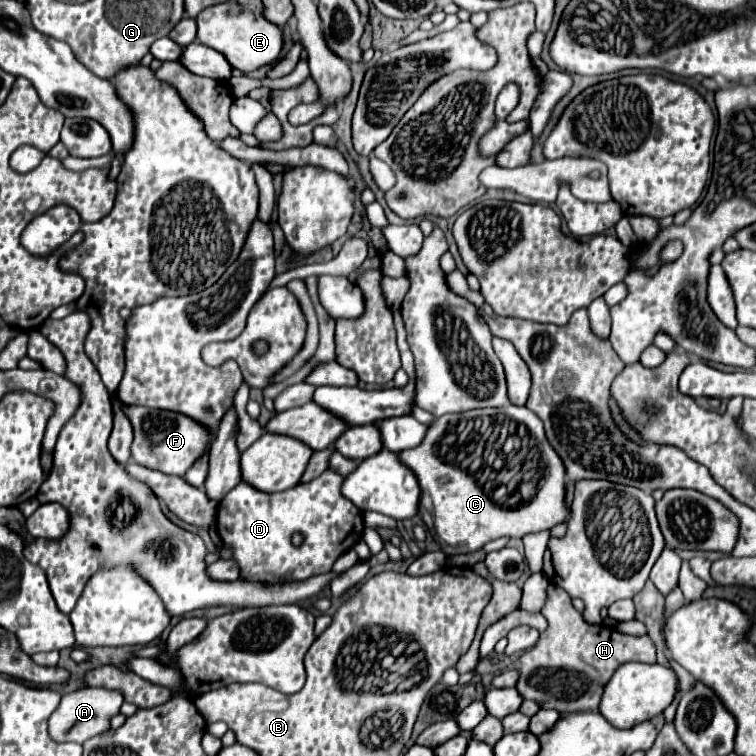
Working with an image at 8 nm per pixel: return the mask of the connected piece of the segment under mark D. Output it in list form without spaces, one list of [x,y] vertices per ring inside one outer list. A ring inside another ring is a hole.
[[[326,469],[314,481],[296,485],[282,493],[262,493],[246,483],[238,483],[218,505],[216,529],[222,543],[232,549],[232,559],[240,567],[240,577],[252,583],[272,585],[272,583],[282,583],[282,579],[304,581],[308,577],[328,573],[334,561],[344,551],[352,549],[352,545],[358,543],[364,533],[364,521],[360,509],[354,507],[346,497],[342,497],[340,487],[342,487],[342,475],[336,475],[330,469]],[[294,531],[304,533],[304,543],[300,547],[294,547],[290,541]]]

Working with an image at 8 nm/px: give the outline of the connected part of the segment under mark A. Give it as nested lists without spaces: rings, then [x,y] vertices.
[[[86,687],[74,693],[68,693],[62,697],[58,709],[50,717],[50,737],[54,741],[74,741],[74,743],[84,743],[86,739],[104,733],[110,729],[108,721],[112,715],[120,711],[124,697],[120,691],[112,689],[102,689],[102,687]]]

